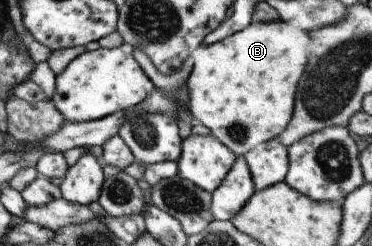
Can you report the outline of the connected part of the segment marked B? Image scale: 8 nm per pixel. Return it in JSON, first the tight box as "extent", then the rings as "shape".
{"extent":[187,19,309,157],"shape":[[[279,19],[269,23],[253,22],[248,28],[230,35],[227,39],[223,39],[223,41],[213,43],[209,46],[203,45],[202,47],[199,47],[199,49],[193,53],[193,59],[195,59],[194,69],[187,81],[187,89],[189,89],[189,110],[191,111],[195,122],[207,127],[213,136],[216,136],[221,143],[226,147],[229,147],[229,149],[232,149],[239,157],[245,157],[245,155],[253,148],[264,144],[283,133],[293,111],[297,82],[303,71],[305,71],[305,66],[308,62],[309,43],[309,36],[306,31],[293,27],[292,24],[288,24]]]}

